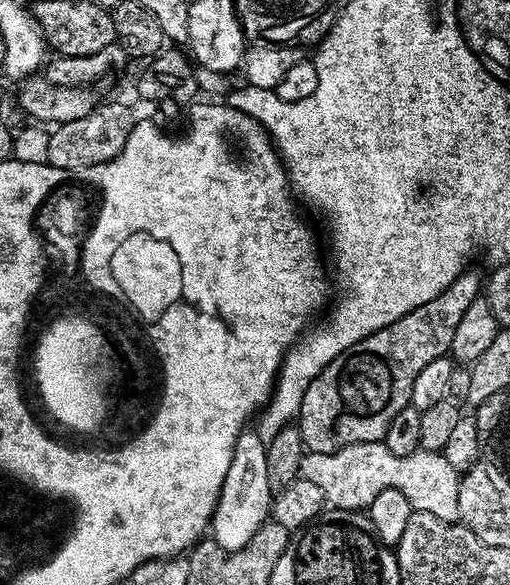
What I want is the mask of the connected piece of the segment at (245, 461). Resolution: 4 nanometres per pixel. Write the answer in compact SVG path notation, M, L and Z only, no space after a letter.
M251 429L243 430L234 447L232 465L222 482L218 504L212 520L212 537L220 546L229 551L244 549L252 537L267 522L272 511L272 492L268 485L268 461L266 443Z

